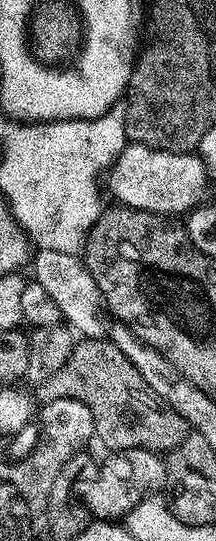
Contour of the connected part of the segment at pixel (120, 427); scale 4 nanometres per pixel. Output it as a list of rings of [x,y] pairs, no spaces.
[[[81,338],[73,345],[71,358],[63,364],[62,369],[51,374],[51,378],[40,381],[41,400],[48,401],[59,398],[71,398],[83,402],[94,419],[96,439],[102,440],[114,453],[123,450],[151,450],[158,454],[168,454],[191,435],[189,424],[175,414],[151,391],[147,382],[143,382],[143,374],[131,366],[127,354],[116,348],[108,338]]]

